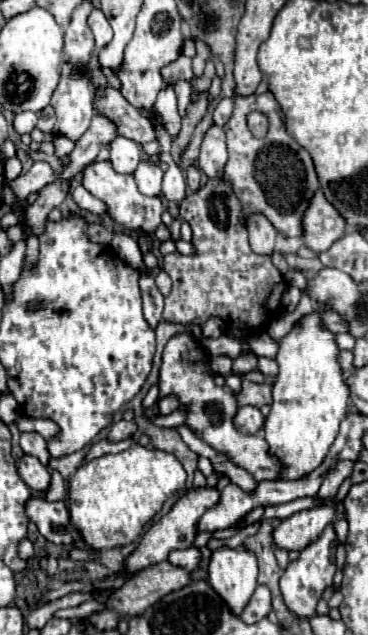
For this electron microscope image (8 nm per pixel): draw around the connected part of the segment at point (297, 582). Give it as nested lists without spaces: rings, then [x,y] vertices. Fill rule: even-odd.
[[[329,524],[329,528],[325,528],[323,534],[315,542],[311,542],[309,546],[305,546],[301,550],[301,556],[297,560],[293,560],[287,566],[285,574],[281,576],[281,594],[285,598],[285,606],[297,618],[311,618],[315,614],[315,608],[317,608],[317,602],[319,602],[323,590],[333,584],[333,574],[337,570],[335,546],[337,546],[337,536],[335,536],[333,526]]]

